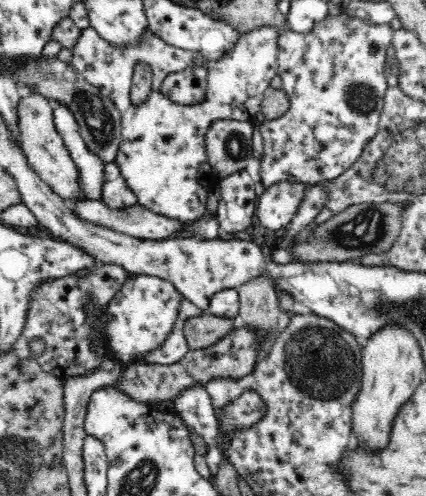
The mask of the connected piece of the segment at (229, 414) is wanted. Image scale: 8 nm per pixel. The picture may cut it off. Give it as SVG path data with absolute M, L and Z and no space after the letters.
M245 391L232 404L225 406L219 419L219 443L226 446L227 432L234 433L238 427L254 425L266 413L266 405L254 391Z

